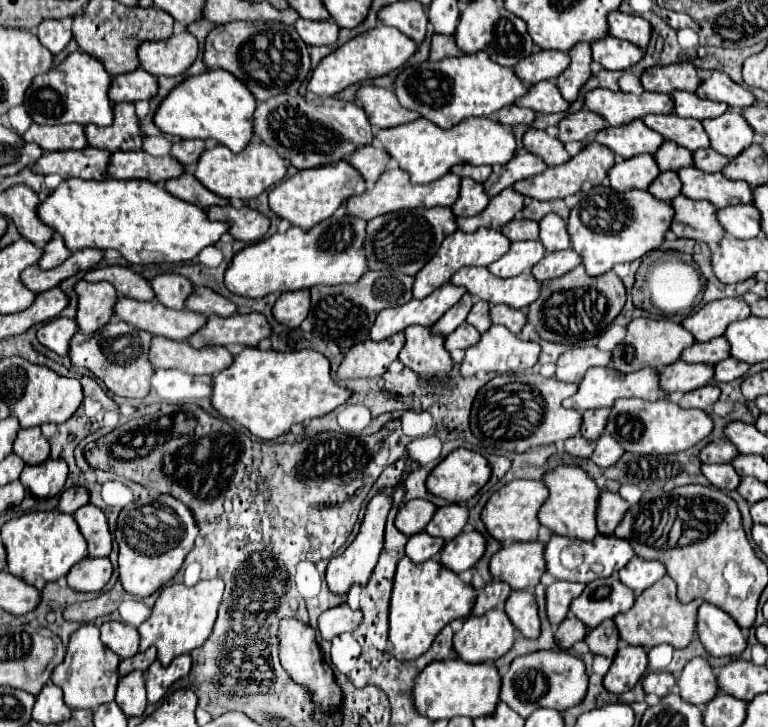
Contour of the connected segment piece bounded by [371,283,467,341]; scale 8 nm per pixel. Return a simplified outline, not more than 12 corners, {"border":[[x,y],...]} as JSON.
{"border":[[445,283],[423,301],[383,309],[373,341],[389,339],[409,325],[435,325],[465,295]]}

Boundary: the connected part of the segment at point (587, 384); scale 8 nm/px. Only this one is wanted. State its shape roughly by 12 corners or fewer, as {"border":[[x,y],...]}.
{"border":[[591,367],[563,405],[611,409],[621,397],[665,399],[651,367],[627,373]]}

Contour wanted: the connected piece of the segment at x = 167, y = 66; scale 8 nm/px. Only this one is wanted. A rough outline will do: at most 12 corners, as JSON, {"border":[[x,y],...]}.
{"border":[[189,33],[145,41],[139,61],[155,77],[185,73],[199,55]]}

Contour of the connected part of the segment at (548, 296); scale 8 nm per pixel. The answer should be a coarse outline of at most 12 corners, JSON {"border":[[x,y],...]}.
{"border":[[583,265],[545,281],[527,317],[563,345],[601,335],[625,285]]}

